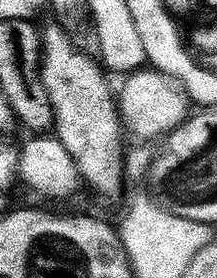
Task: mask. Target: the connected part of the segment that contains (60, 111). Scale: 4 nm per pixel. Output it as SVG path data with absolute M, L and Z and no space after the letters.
M55 21L43 28L40 80L50 97L54 136L70 153L79 178L85 184L88 182L100 195L116 195L126 183L126 146L120 141L122 124L118 103L113 88L112 91L108 88L107 77L101 64L93 56L76 49Z

